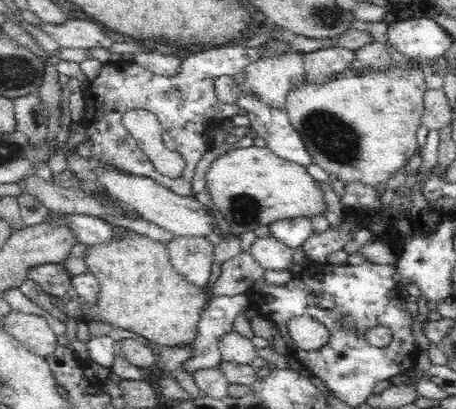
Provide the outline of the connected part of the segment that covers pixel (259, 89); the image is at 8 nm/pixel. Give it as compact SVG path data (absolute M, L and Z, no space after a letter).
M284 52L277 56L262 56L244 69L245 80L241 86L244 94L253 93L267 107L286 107L286 96L305 79L305 67L301 52Z

